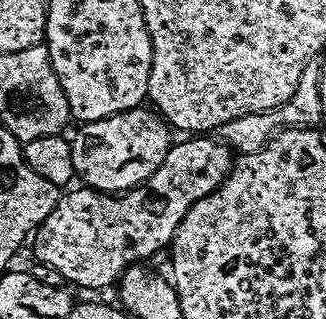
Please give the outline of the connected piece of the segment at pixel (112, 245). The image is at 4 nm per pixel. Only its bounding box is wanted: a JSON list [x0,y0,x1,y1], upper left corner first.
[32,135,236,289]

